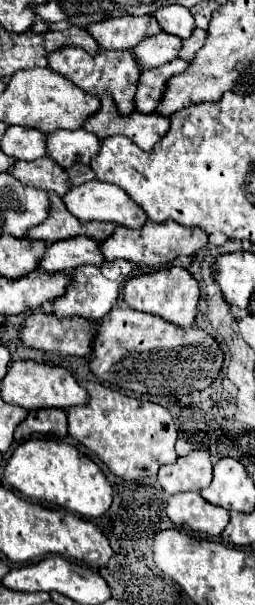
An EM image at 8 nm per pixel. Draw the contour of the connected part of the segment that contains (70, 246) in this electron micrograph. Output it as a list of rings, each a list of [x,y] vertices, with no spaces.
[[[80,236],[48,244],[40,260],[40,268],[46,272],[72,272],[76,270],[76,266],[100,266],[100,262],[104,262],[104,256],[100,254],[100,244],[92,242],[92,238]]]

